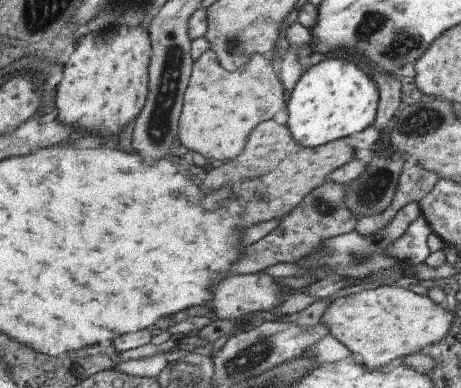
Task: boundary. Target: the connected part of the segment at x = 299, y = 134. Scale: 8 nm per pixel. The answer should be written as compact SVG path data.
M324 59L317 65L310 67L297 79L289 91L289 98L285 103L286 119L285 126L289 136L302 148L313 148L324 145L337 139L348 138L352 133L366 130L374 121L378 90L374 83L356 65L342 59Z

